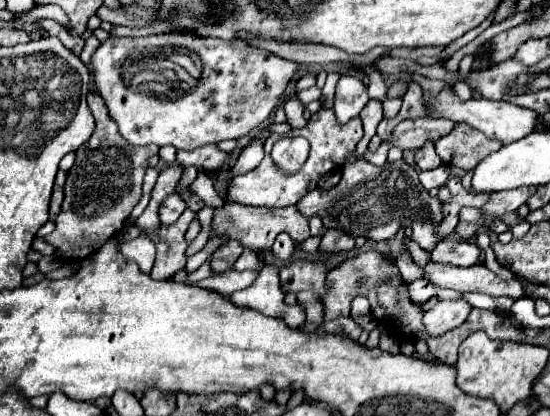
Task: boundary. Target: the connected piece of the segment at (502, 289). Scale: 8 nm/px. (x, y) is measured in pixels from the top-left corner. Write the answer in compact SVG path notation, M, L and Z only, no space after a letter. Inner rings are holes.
M429 263L425 267L425 273L427 273L427 279L433 281L435 285L449 287L455 291L477 291L477 293L487 293L493 297L509 295L511 299L527 297L527 289L519 281L519 277L511 277L509 281L505 281L481 263L475 267L467 267L467 269L451 267L443 263L441 265Z

